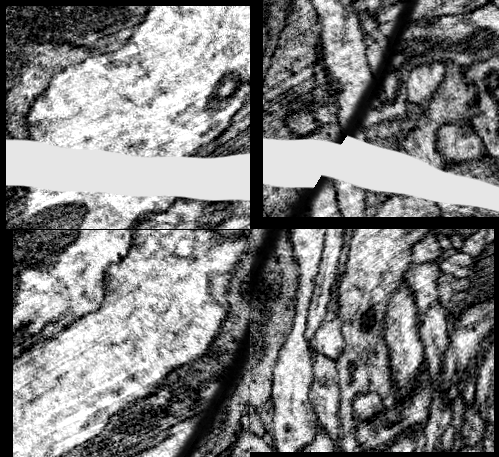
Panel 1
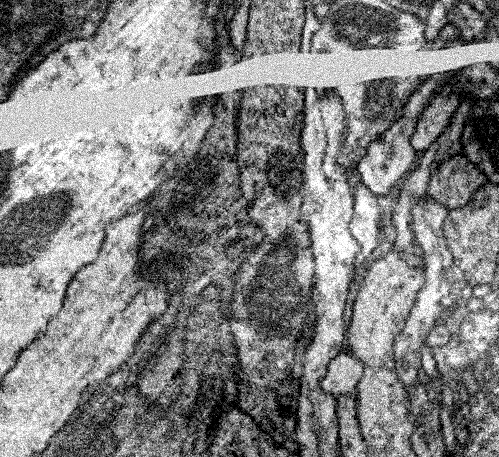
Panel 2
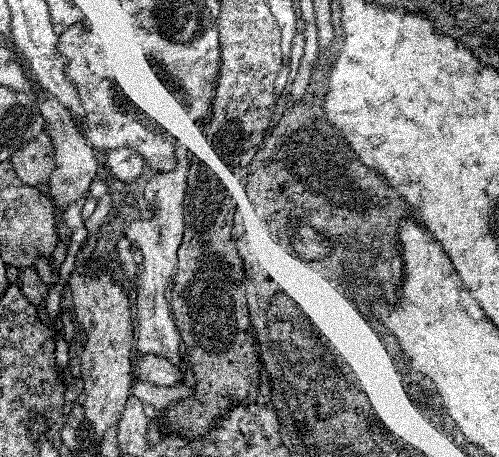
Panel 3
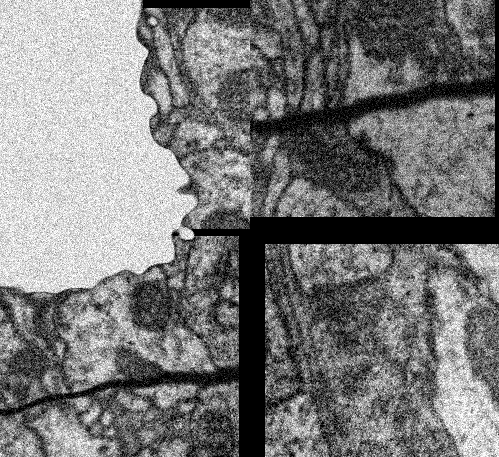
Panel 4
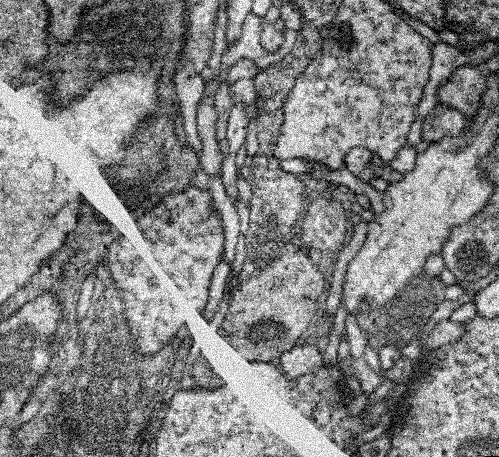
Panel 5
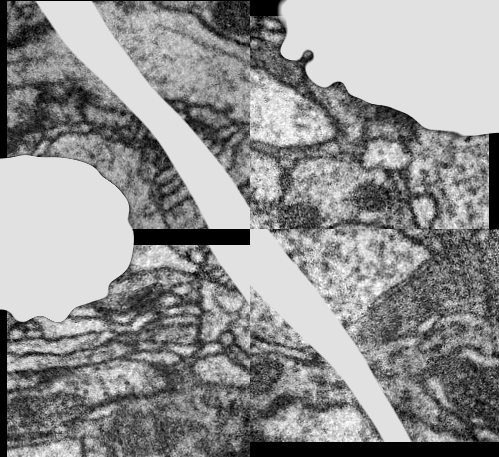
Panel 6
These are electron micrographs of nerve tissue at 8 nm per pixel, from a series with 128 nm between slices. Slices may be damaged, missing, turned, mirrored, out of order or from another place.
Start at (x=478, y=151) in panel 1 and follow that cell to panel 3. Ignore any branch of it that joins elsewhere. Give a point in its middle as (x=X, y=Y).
(x=32, y=164)

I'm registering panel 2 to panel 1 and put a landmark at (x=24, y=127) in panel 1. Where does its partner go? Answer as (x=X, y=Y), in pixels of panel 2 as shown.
(x=21, y=154)

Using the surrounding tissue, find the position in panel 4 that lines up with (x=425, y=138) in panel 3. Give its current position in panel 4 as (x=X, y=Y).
(x=397, y=121)

